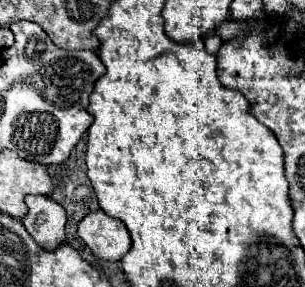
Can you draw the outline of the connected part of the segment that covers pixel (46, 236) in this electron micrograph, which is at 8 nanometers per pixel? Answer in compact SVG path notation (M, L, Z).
M28 196L26 198L28 214L22 220L28 234L46 250L56 250L60 244L68 242L64 224L64 208L46 196Z

